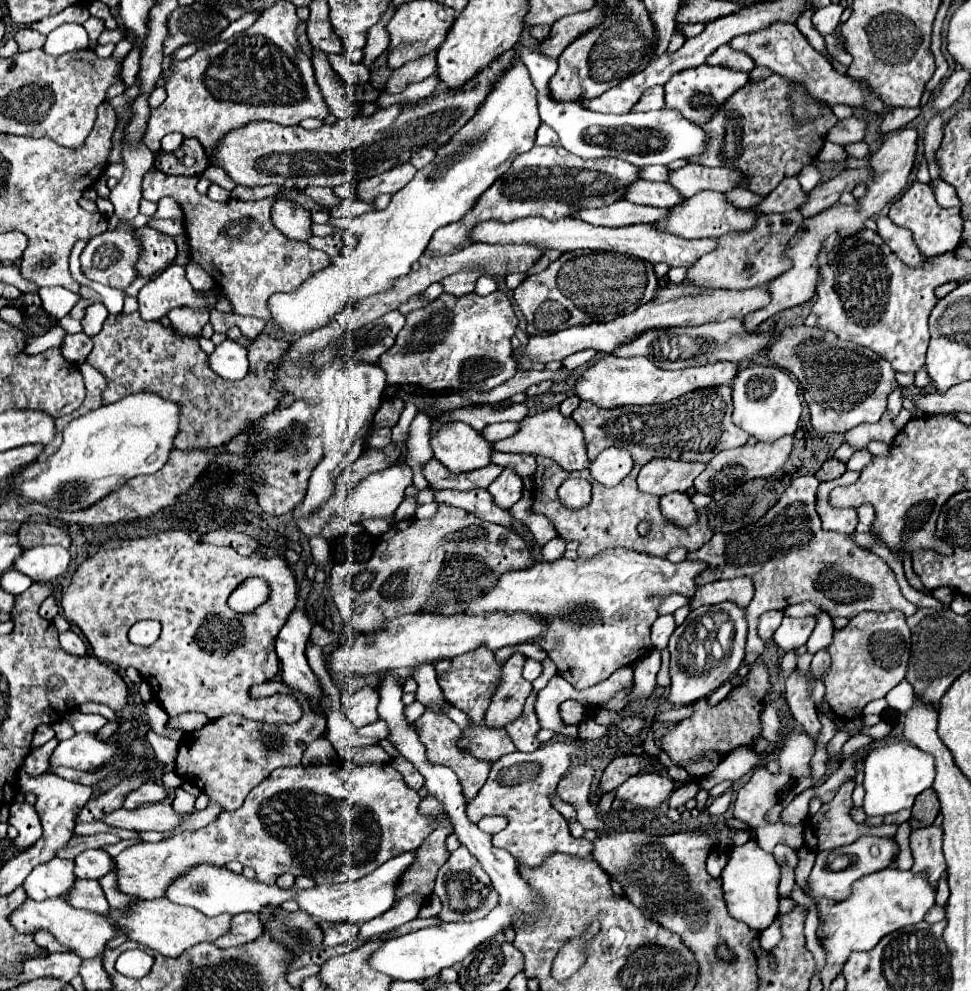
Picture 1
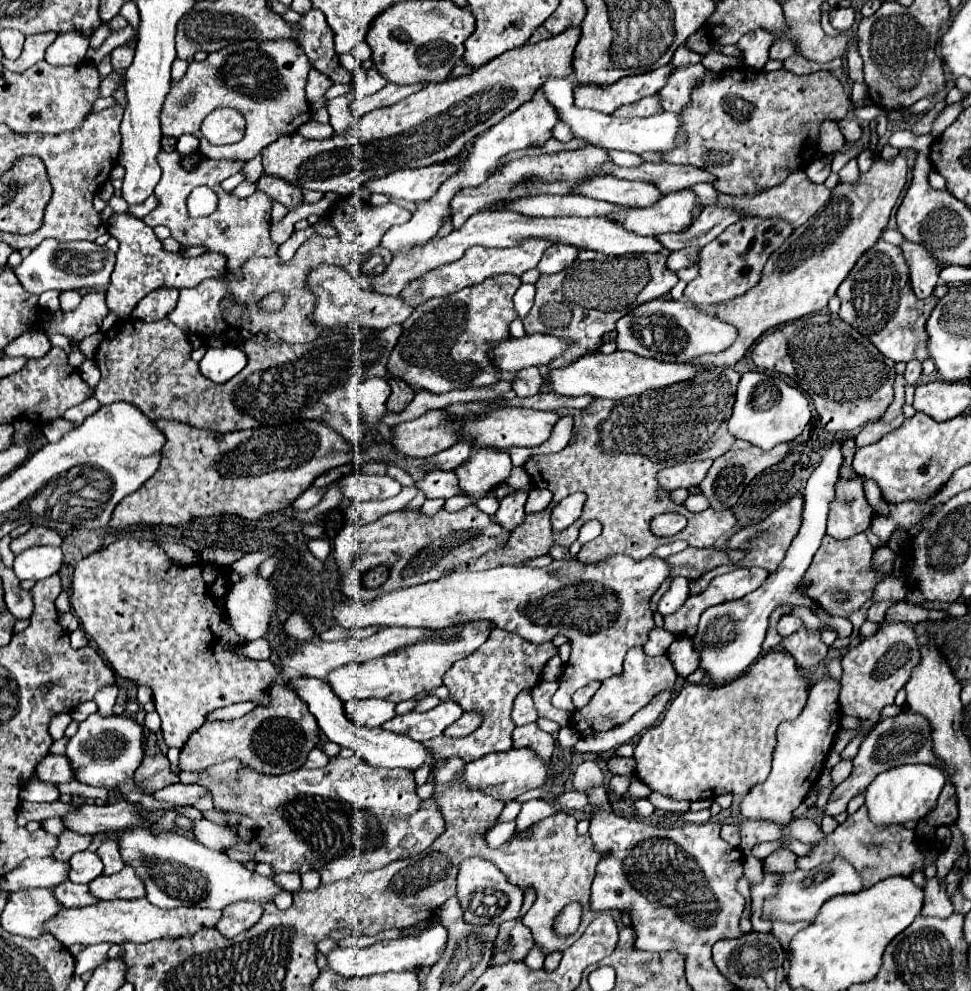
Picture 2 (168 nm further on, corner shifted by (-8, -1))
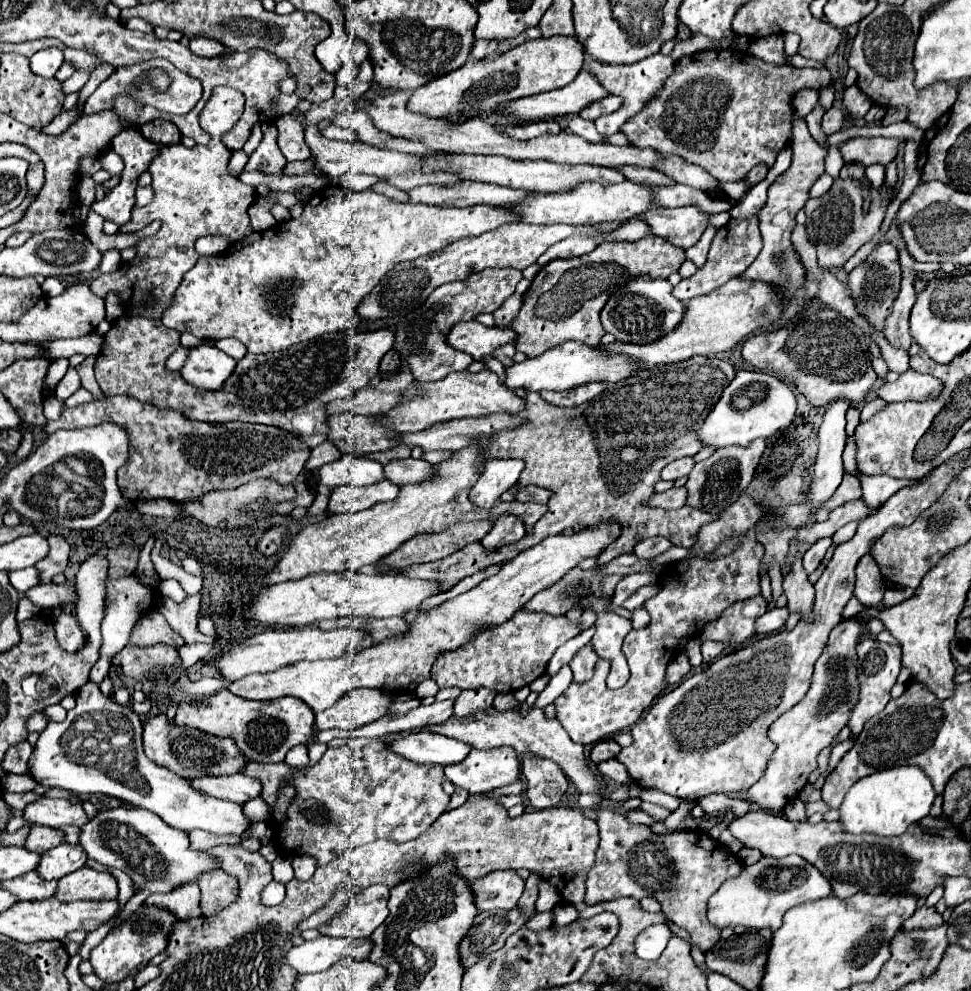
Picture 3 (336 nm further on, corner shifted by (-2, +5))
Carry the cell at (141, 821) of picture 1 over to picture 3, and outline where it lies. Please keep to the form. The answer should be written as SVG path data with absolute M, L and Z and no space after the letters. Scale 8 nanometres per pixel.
M41 796L35 802L25 806L23 820L29 824L37 824L37 826L59 828L63 824L83 826L83 824L87 824L89 818L87 818L83 806L79 806L79 804L71 804L69 800L63 800L63 798Z

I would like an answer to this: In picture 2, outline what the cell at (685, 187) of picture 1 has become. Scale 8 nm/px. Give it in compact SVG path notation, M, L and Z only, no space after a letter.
M645 162L639 168L621 168L621 166L605 166L605 172L615 178L643 180L655 184L661 194L669 194L675 190L685 190L701 182L715 182L715 176L697 166L679 166L679 164L651 164Z

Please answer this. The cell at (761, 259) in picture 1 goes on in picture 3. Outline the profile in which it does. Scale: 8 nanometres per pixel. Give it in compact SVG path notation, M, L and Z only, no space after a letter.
M751 218L751 220L729 220L729 224L725 224L723 228L719 228L717 234L715 234L711 250L709 250L707 264L701 270L697 270L691 278L681 280L673 288L673 296L677 300L681 300L681 302L689 302L695 296L713 292L715 288L719 288L727 280L739 276L741 272L745 272L745 268L757 258L757 254L761 252L761 248L763 248L763 244L761 244L761 234L759 234L757 218Z

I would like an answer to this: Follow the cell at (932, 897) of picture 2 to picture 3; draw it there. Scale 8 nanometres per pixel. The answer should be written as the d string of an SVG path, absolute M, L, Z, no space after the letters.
M923 906L923 908L919 908L919 910L915 910L915 914L903 924L903 928L901 930L919 930L919 928L937 928L937 926L941 926L945 920L941 918L941 914L935 910L935 908L927 908L927 906Z

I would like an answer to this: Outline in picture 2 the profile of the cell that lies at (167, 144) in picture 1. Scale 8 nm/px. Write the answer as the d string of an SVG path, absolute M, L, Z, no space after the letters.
M181 136L181 138L177 140L177 150L179 150L183 156L195 152L197 148L199 148L199 140L197 140L195 136Z

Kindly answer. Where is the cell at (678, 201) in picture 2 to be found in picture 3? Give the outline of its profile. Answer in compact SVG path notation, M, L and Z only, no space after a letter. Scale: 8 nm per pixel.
M629 180L621 184L611 184L605 188L603 184L597 182L585 182L579 184L573 190L567 192L533 192L521 208L513 208L513 212L521 212L525 216L527 224L597 224L597 222L607 222L607 220L627 220L631 216L643 214L653 208L651 202L651 190L639 184L633 184Z

